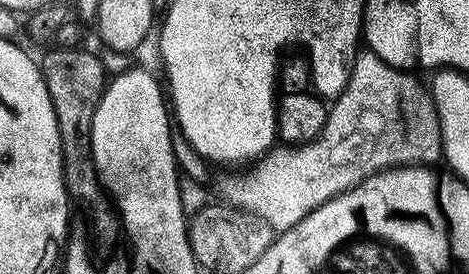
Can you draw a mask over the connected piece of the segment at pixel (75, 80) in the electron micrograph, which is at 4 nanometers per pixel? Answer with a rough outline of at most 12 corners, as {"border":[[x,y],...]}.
{"border":[[90,51],[40,59],[56,113],[66,193],[86,202],[93,242],[116,211],[90,162],[90,126],[108,82]]}

